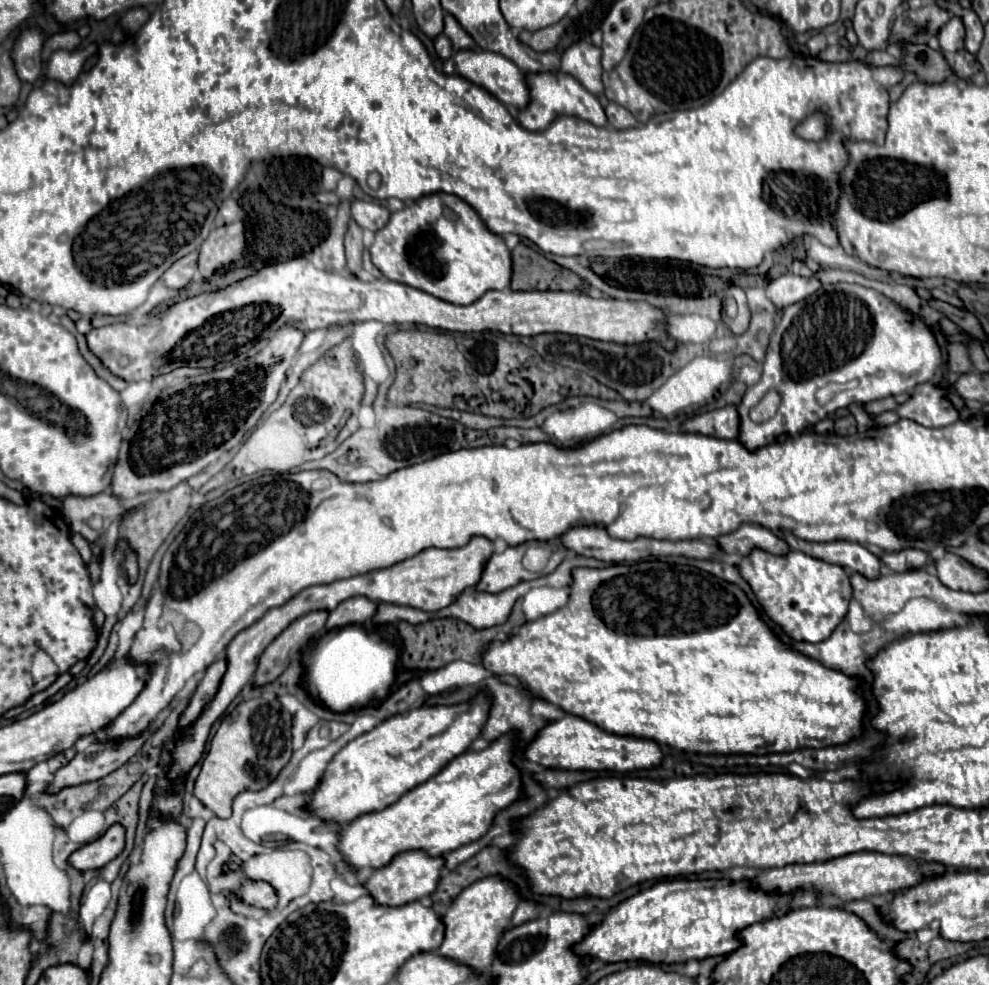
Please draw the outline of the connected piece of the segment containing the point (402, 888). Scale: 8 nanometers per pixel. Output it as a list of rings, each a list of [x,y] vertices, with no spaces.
[[[406,850],[392,858],[390,864],[374,870],[374,874],[366,880],[368,892],[378,900],[378,904],[386,906],[402,906],[414,900],[420,900],[424,896],[430,896],[440,880],[440,872],[444,868],[442,856],[430,856],[424,850]]]

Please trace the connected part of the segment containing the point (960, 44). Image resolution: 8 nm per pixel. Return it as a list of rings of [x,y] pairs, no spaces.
[[[952,16],[950,22],[940,30],[938,40],[940,40],[940,50],[942,52],[958,52],[958,50],[962,50],[964,48],[962,20]]]

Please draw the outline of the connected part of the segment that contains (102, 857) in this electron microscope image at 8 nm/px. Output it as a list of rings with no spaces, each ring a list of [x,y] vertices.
[[[114,824],[98,840],[80,846],[70,856],[70,864],[74,868],[82,870],[82,872],[88,872],[92,868],[102,868],[102,866],[106,866],[110,860],[114,860],[122,852],[124,838],[126,838],[124,826],[122,824]]]

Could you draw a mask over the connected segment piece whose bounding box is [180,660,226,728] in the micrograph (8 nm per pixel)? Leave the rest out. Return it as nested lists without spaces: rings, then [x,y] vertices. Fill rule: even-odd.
[[[224,660],[214,662],[214,664],[208,666],[204,680],[198,684],[196,694],[192,696],[192,700],[190,700],[188,708],[186,708],[186,712],[184,712],[182,718],[180,718],[180,728],[182,728],[182,726],[188,726],[190,722],[194,722],[194,720],[198,718],[200,710],[212,700],[214,692],[218,690],[218,684],[220,684],[220,678],[222,678],[224,670],[226,670],[226,662],[224,662]]]

